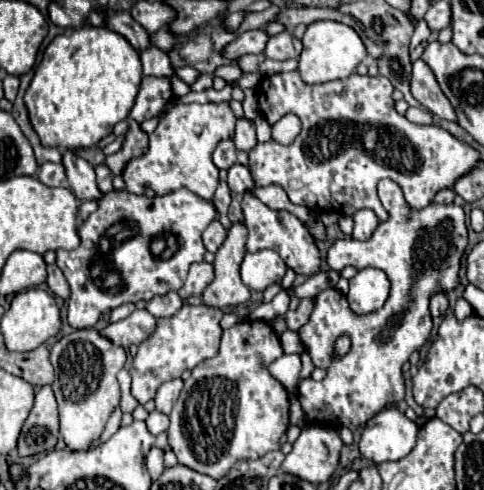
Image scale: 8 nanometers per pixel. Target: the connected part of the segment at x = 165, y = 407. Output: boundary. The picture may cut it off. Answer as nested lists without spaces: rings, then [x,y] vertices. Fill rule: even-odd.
[[[174,378],[174,380],[164,382],[164,384],[158,388],[156,398],[154,398],[158,412],[170,414],[172,406],[176,404],[176,400],[178,400],[178,396],[180,396],[180,392],[182,392],[182,384],[184,384],[182,378]]]

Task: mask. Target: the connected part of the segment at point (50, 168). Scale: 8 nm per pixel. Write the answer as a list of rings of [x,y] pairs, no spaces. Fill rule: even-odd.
[[[46,162],[40,166],[38,180],[42,180],[46,186],[62,186],[62,182],[66,180],[66,170],[62,164]]]

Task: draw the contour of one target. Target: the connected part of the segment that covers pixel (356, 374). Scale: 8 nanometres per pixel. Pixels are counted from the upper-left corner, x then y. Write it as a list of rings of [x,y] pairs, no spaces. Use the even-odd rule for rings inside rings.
[[[392,180],[378,182],[378,196],[380,196],[384,208],[388,210],[390,218],[386,222],[380,222],[378,228],[374,230],[372,238],[368,238],[364,242],[354,240],[354,238],[344,238],[344,240],[334,242],[328,250],[328,264],[332,270],[342,270],[344,266],[354,266],[356,270],[362,270],[368,266],[380,268],[388,274],[391,283],[390,294],[384,308],[370,312],[366,316],[350,314],[350,306],[348,306],[346,296],[338,292],[336,288],[328,288],[326,292],[320,292],[316,296],[310,320],[306,326],[300,328],[298,334],[300,334],[300,340],[304,342],[310,358],[312,358],[314,366],[324,368],[328,374],[320,382],[300,380],[300,384],[298,384],[298,400],[300,400],[300,406],[304,410],[308,424],[326,426],[326,428],[334,428],[334,430],[348,428],[348,430],[356,432],[360,426],[366,424],[366,420],[370,420],[370,416],[378,414],[384,408],[390,408],[390,406],[402,402],[404,392],[406,392],[402,364],[410,358],[410,354],[414,350],[418,350],[428,340],[428,336],[432,332],[432,316],[428,310],[428,298],[430,298],[430,294],[442,290],[438,284],[440,282],[440,268],[442,268],[442,282],[448,282],[448,290],[456,288],[456,284],[458,284],[460,256],[464,254],[464,248],[468,244],[464,210],[456,204],[450,204],[450,206],[430,204],[420,212],[408,212],[402,190]],[[344,332],[350,336],[352,348],[344,358],[332,360],[334,342]]]

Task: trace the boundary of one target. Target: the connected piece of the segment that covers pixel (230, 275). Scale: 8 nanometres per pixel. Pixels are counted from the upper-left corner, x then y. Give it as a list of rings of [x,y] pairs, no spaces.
[[[234,222],[228,228],[228,236],[216,252],[214,260],[216,276],[210,288],[206,288],[206,292],[202,294],[206,306],[224,308],[248,302],[250,290],[240,280],[240,264],[246,256],[246,236],[248,228],[244,222]]]

